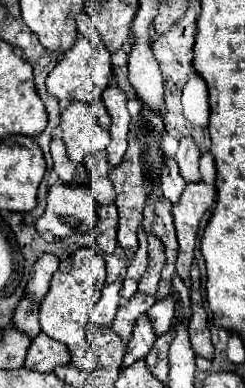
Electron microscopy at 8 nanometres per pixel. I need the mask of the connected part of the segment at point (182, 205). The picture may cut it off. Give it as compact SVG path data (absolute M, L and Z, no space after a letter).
M189 182L179 198L173 204L173 222L177 228L179 256L177 256L177 274L189 286L189 266L193 262L193 248L197 242L199 222L207 208L215 202L215 186L205 182Z

